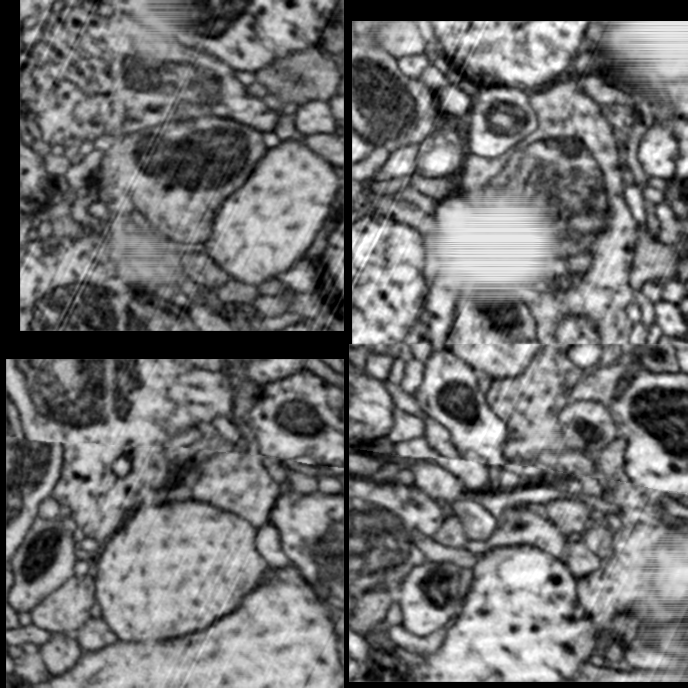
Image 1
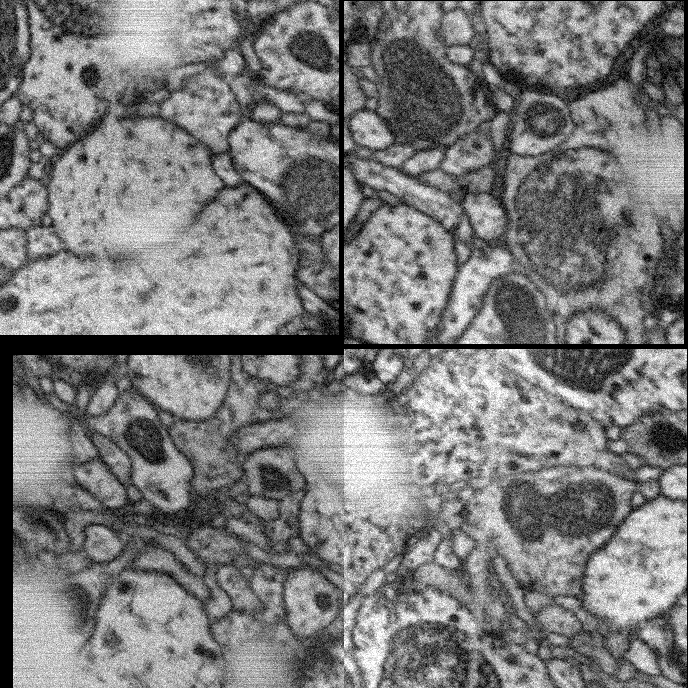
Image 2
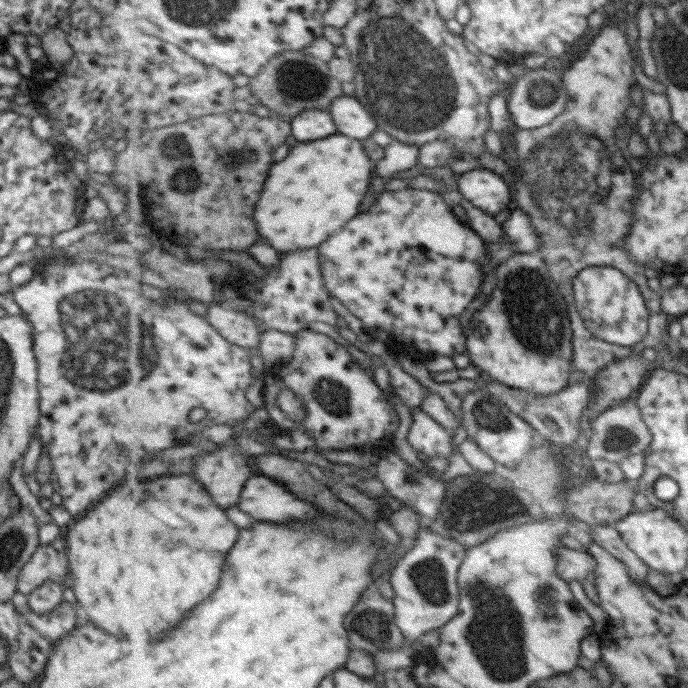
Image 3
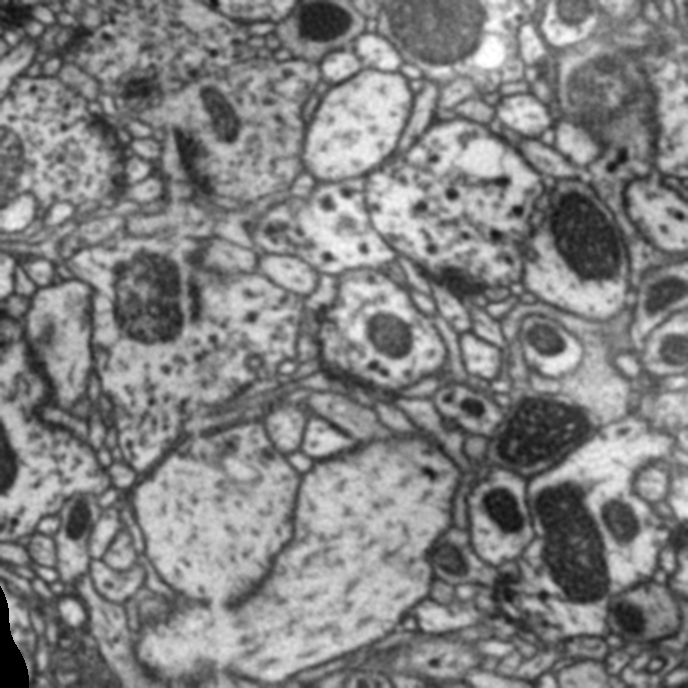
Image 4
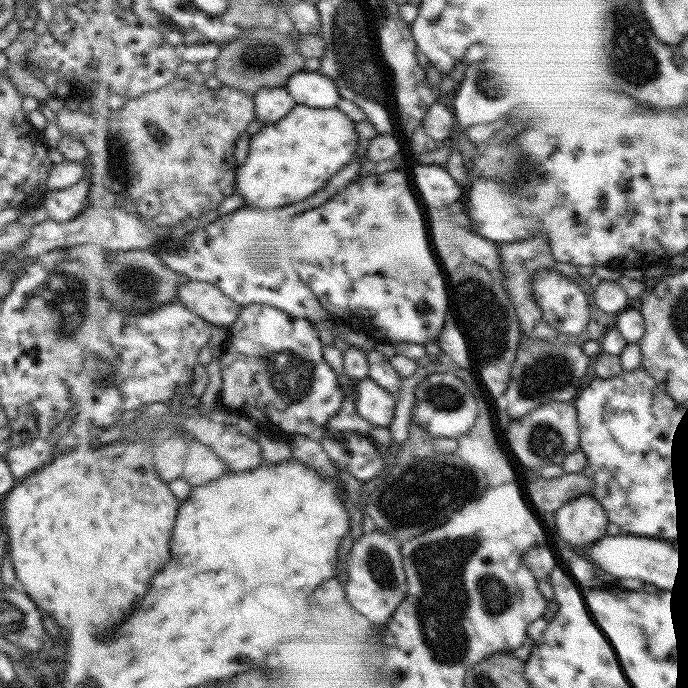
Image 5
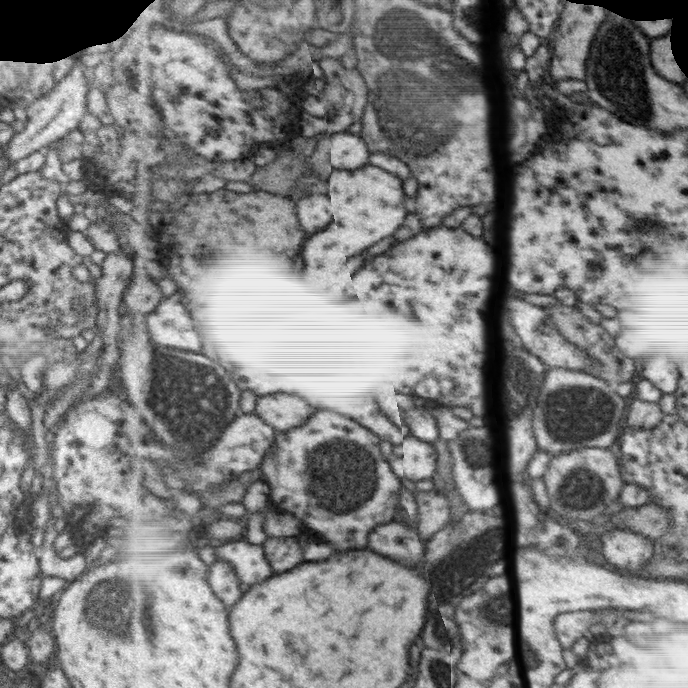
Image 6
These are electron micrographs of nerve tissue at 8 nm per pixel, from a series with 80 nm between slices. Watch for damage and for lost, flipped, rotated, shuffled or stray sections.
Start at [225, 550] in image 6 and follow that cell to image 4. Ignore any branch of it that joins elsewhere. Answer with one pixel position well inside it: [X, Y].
[323, 439]

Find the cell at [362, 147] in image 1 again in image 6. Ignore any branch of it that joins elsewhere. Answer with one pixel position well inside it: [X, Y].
[349, 152]

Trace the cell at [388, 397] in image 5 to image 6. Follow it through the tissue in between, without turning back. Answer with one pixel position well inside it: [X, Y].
[417, 461]

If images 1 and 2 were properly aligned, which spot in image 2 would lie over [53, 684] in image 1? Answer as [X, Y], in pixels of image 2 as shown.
[1, 284]

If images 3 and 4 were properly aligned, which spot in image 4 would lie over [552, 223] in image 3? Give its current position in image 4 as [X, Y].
[591, 140]

